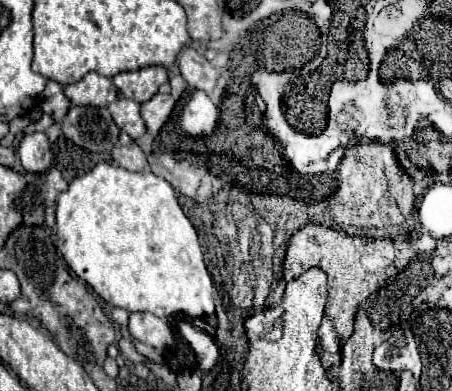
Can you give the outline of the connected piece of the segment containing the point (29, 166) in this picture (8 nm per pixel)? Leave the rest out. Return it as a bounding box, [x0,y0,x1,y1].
[18,132,52,172]

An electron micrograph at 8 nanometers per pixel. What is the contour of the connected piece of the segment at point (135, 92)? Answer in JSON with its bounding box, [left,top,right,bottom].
[112,66,168,104]

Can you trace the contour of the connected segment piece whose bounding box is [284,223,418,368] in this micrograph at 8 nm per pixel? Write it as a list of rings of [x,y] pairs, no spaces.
[[[308,224],[300,228],[288,244],[286,260],[284,260],[284,280],[290,282],[298,276],[302,276],[306,270],[318,266],[328,274],[328,302],[318,330],[318,352],[324,368],[330,368],[332,364],[340,362],[342,367],[342,346],[354,332],[354,316],[358,312],[358,306],[378,288],[386,284],[386,272],[398,272],[398,262],[392,264],[376,264],[368,262],[368,256],[380,258],[380,254],[390,254],[392,260],[396,256],[418,256],[418,252],[412,246],[412,232],[402,232],[398,238],[360,238],[342,234],[340,230],[332,230],[318,224]]]

